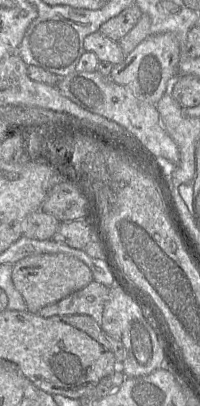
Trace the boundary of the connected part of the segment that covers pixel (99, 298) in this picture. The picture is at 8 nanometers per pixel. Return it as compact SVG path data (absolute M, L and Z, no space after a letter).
M93 280L86 287L43 307L37 314L44 318L55 315L88 315L101 326L104 304L109 298L110 288Z

